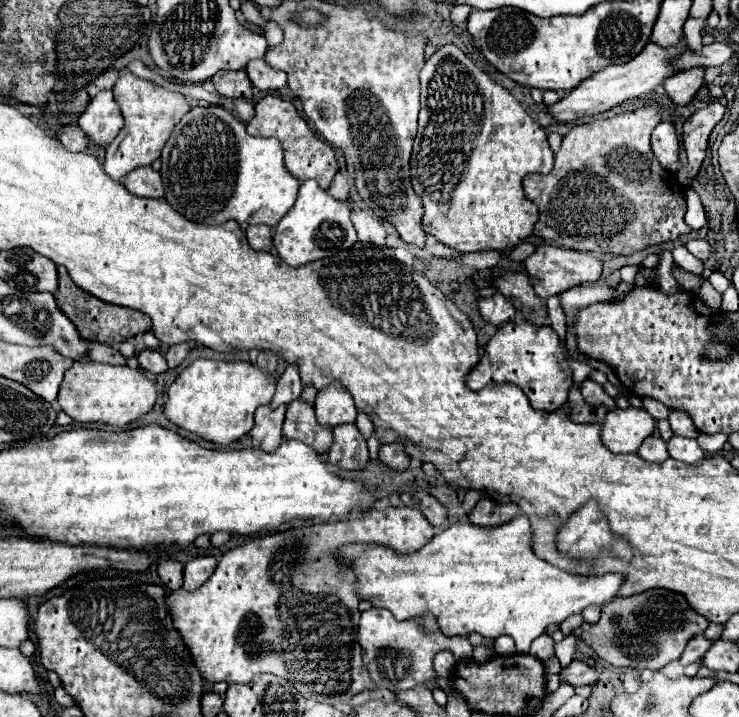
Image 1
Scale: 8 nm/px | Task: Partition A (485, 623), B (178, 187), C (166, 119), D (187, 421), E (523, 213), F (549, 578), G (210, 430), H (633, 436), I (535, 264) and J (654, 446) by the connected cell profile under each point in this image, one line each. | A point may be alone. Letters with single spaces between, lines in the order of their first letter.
A F
B
C
D G
E
H
I
J

